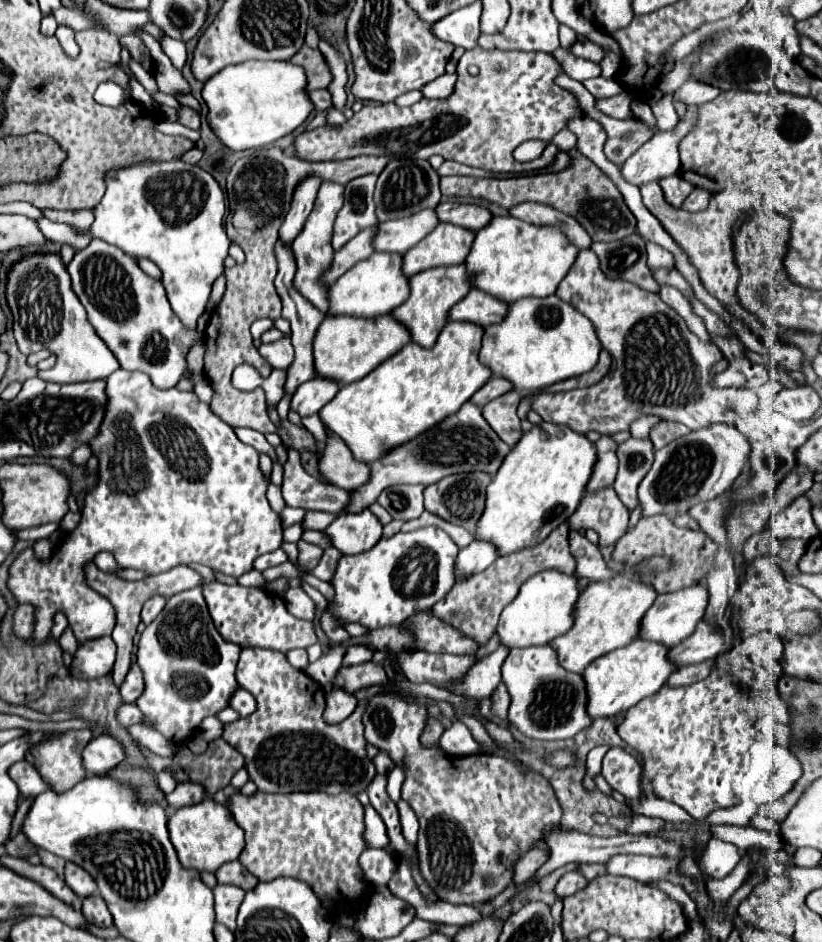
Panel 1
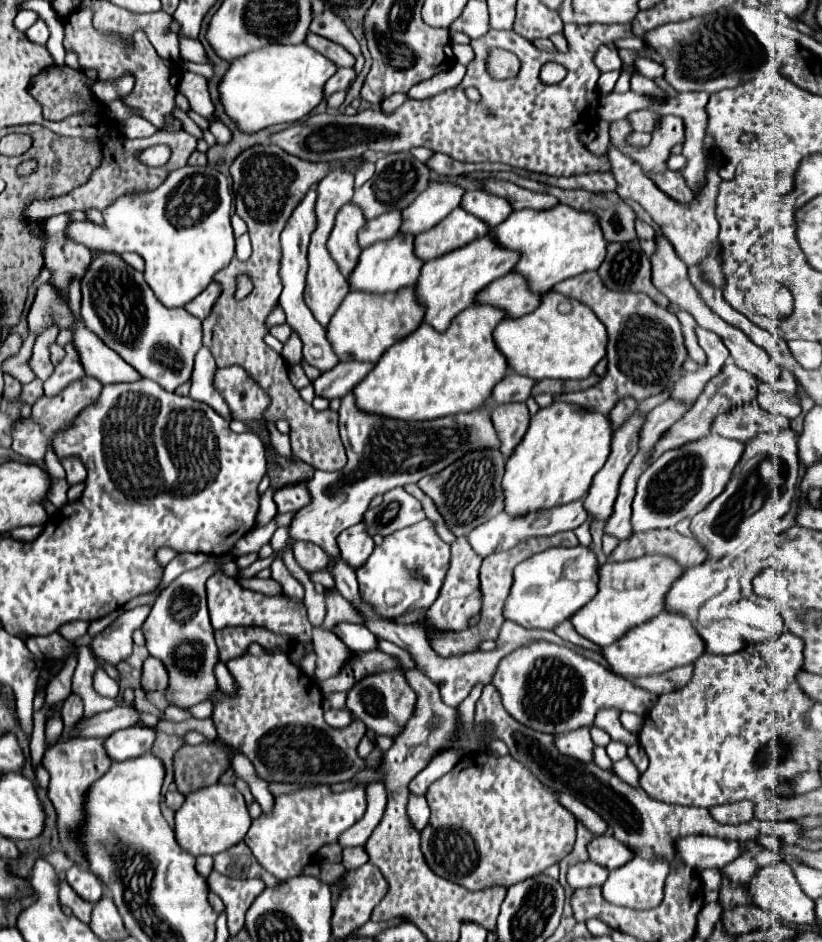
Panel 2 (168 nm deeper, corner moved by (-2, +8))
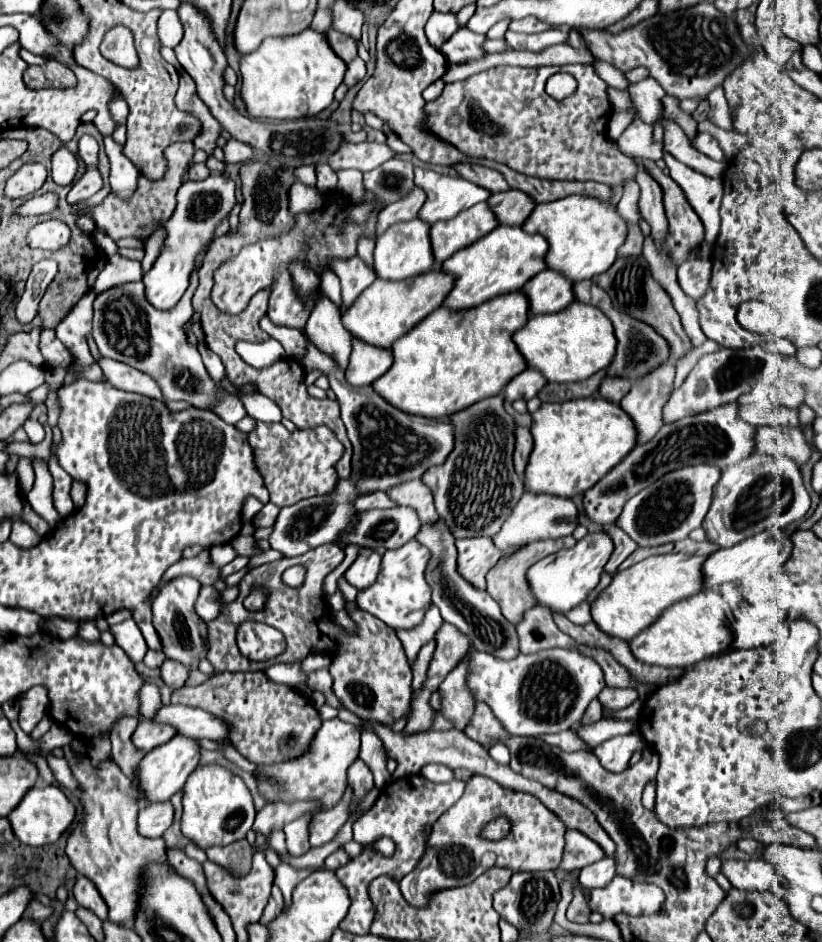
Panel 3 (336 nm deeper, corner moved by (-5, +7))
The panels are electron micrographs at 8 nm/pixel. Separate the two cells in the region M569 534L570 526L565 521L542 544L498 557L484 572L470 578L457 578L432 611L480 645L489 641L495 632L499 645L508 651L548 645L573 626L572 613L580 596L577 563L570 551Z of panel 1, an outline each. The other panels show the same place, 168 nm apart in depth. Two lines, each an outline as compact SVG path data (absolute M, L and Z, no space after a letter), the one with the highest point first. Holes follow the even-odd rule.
M565 521L549 534L542 544L526 548L526 551L498 557L484 572L479 572L470 578L457 578L449 593L432 607L432 611L437 617L450 621L460 632L483 645L492 638L503 609L515 600L519 595L520 587L528 578L536 576L539 572L553 569L576 575L577 563L570 551L569 534L570 526Z
M545 570L531 576L522 584L519 595L503 609L496 625L499 645L514 651L516 648L529 648L548 645L551 640L563 636L573 626L573 609L577 597L578 577L558 570Z

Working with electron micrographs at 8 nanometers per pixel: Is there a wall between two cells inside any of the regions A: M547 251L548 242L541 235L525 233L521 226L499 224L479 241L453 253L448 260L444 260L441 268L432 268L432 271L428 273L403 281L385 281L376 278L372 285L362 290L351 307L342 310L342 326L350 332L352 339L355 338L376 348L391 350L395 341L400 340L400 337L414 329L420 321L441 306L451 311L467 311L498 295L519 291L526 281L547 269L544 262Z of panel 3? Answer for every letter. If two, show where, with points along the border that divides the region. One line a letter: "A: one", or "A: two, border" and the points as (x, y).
A: two, border (440, 270), (450, 273), (453, 277), (453, 284), (444, 297), (443, 305)

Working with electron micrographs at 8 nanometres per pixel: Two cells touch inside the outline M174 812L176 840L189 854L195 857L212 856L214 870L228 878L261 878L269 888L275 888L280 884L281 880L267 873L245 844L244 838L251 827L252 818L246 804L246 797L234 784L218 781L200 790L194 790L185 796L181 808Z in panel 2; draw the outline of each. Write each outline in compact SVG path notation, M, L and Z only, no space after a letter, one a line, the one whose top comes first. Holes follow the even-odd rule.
M220 781L187 794L181 808L174 812L176 840L181 848L195 857L213 856L235 847L235 844L244 841L252 823L243 793L234 784Z
M245 841L213 855L212 858L214 870L221 873L222 876L236 879L261 878L269 888L275 888L281 882L258 864Z

